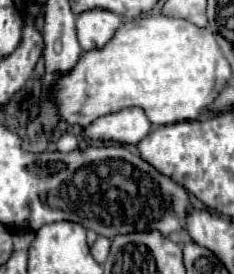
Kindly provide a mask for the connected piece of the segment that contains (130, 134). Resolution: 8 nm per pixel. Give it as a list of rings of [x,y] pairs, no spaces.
[[[125,108],[93,120],[85,134],[91,140],[139,144],[151,132],[151,122],[141,108]]]

